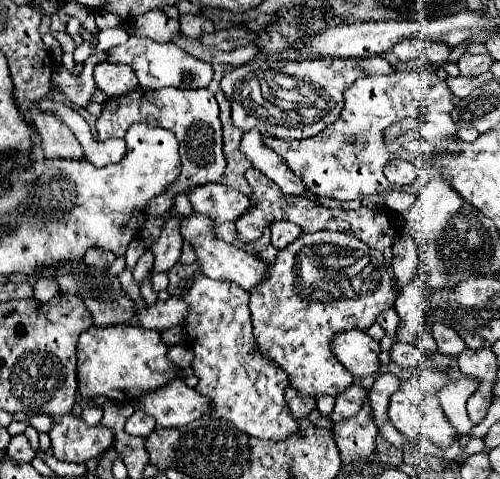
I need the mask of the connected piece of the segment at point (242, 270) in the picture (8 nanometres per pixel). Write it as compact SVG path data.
M192 213L192 215L186 215L180 219L180 233L182 233L184 241L188 241L194 247L194 253L198 257L198 265L200 265L202 273L212 279L220 279L220 281L236 281L242 289L250 291L268 273L268 263L250 253L238 251L230 243L222 241L214 229L216 229L216 223L210 217L204 217L200 213Z

